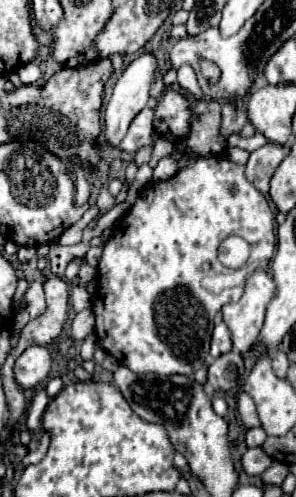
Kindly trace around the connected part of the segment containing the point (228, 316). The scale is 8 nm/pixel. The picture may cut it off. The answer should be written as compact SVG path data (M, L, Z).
M254 271L246 279L242 297L236 303L228 303L222 307L224 323L232 333L234 351L244 353L258 339L264 323L266 305L274 297L274 293L276 285L272 277L264 271Z

